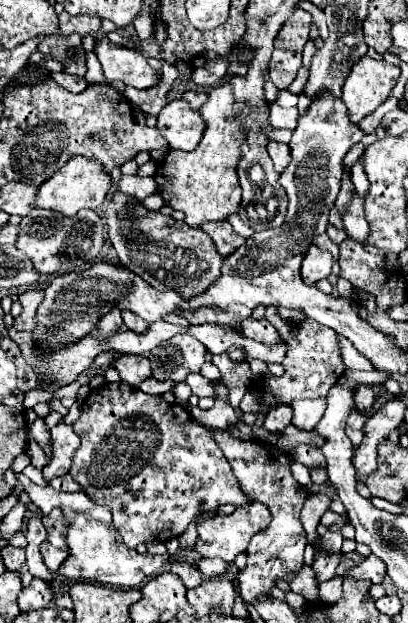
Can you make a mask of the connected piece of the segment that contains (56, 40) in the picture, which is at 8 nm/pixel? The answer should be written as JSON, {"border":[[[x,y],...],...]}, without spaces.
{"border":[[[49,36],[41,46],[39,52],[47,58],[53,58],[63,64],[63,72],[75,76],[85,76],[87,72],[87,58],[85,48],[81,44],[81,36]]]}

